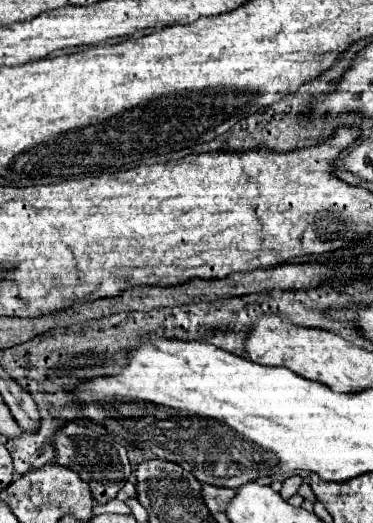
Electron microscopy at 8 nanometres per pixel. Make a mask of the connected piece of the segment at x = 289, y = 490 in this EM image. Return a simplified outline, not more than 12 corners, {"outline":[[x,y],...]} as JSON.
{"outline":[[300,475],[284,481],[280,495],[288,501],[304,483]]}

